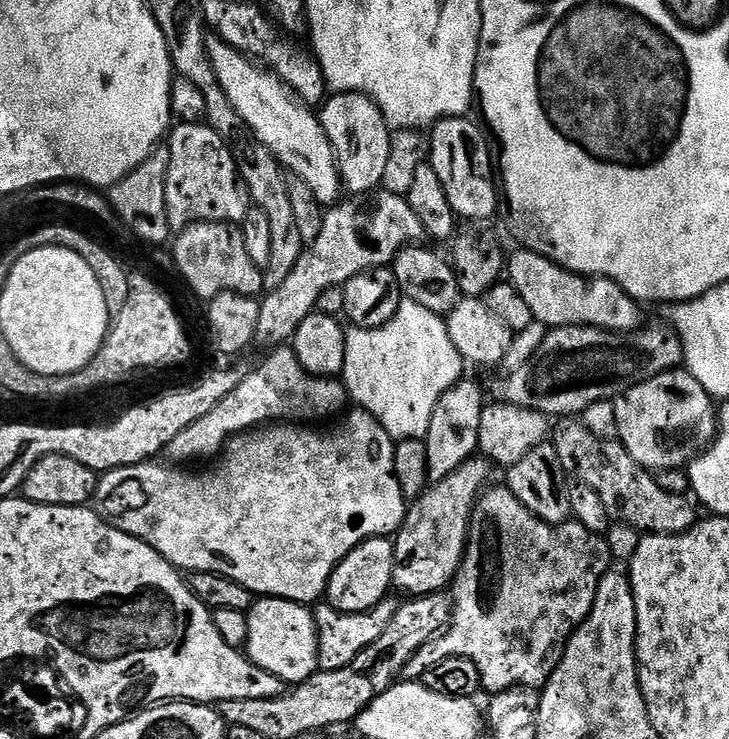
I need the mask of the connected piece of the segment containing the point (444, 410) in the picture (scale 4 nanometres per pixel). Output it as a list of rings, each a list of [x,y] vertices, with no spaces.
[[[462,378],[434,406],[434,414],[430,418],[430,430],[424,440],[428,455],[428,479],[435,482],[454,474],[458,466],[477,455],[479,444],[478,422],[482,420],[482,410],[486,403],[486,396],[480,393],[480,388],[469,378]]]

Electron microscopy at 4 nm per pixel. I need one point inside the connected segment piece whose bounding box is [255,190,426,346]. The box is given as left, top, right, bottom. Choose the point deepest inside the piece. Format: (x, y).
(367, 232)

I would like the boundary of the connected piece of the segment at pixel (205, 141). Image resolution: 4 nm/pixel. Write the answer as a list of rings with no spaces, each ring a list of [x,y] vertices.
[[[204,122],[177,123],[167,137],[167,144],[164,190],[169,229],[183,230],[189,224],[239,222],[244,219],[250,201],[236,167],[236,159],[232,156],[232,148],[223,136]]]

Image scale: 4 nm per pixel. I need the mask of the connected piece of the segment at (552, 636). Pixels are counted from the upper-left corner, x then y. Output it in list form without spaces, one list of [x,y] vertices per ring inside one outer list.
[[[507,486],[489,487],[481,492],[479,500],[476,502],[475,508],[472,509],[472,521],[468,524],[468,545],[464,547],[464,557],[460,563],[460,568],[456,571],[456,578],[450,585],[450,595],[452,598],[452,617],[447,628],[440,635],[435,636],[430,642],[426,642],[426,646],[422,646],[418,650],[418,654],[414,654],[414,658],[410,658],[410,662],[406,662],[402,676],[405,681],[419,681],[428,668],[434,667],[438,662],[442,662],[446,658],[464,658],[474,664],[480,672],[480,687],[488,694],[508,692],[512,689],[543,689],[544,684],[550,678],[550,674],[554,674],[554,670],[558,666],[558,662],[564,653],[564,645],[567,644],[572,633],[575,632],[578,625],[584,623],[584,619],[590,614],[590,610],[594,606],[594,598],[598,594],[598,582],[602,582],[602,578],[610,570],[613,563],[612,555],[608,549],[607,539],[603,535],[586,530],[586,526],[569,522],[566,524],[547,524],[542,522],[530,510],[526,510],[526,506],[522,506],[522,502],[518,502],[518,498],[514,498],[514,494]]]

